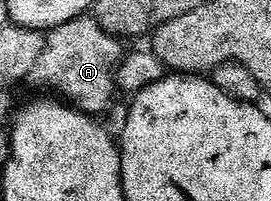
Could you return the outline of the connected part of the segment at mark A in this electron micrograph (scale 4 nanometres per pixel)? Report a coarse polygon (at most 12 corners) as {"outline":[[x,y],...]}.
{"outline":[[92,16],[48,30],[28,80],[104,114],[123,60]]}

